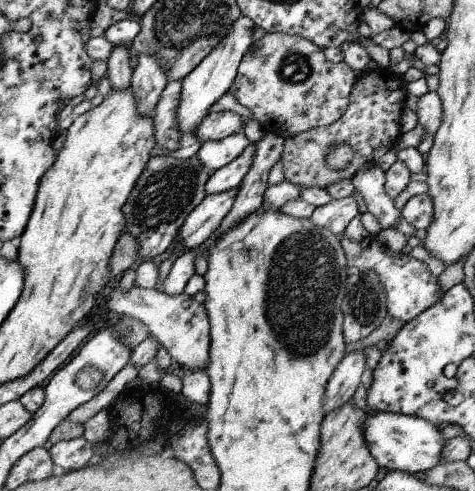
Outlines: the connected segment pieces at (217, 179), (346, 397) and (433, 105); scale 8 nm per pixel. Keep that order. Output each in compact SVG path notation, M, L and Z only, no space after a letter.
M249 142L247 148L237 158L223 168L212 172L205 179L204 194L218 194L236 188L242 182L243 176L247 174L249 166L253 162L253 152L255 152L255 142Z
M363 350L345 354L337 364L327 384L323 396L323 414L343 406L351 399L360 383L361 373L365 368L365 354Z
M426 92L418 97L416 102L417 123L423 128L423 138L417 144L419 154L427 154L431 148L431 140L435 130L441 125L442 109L436 92Z

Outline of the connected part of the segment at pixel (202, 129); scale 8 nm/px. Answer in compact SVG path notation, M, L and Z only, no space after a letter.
M215 112L209 113L203 120L201 124L197 126L195 130L194 140L199 140L200 143L205 142L205 140L222 140L231 134L239 134L243 132L243 120L236 112Z

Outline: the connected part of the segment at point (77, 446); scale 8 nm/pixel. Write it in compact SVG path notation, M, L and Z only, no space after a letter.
M82 437L59 441L49 448L49 457L58 472L77 471L93 457L94 447Z

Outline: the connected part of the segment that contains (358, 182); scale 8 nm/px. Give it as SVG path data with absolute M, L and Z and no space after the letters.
M372 163L369 168L355 172L350 182L353 184L354 191L361 195L365 210L377 220L379 228L395 229L400 211L394 207L393 198L385 194L384 170Z

